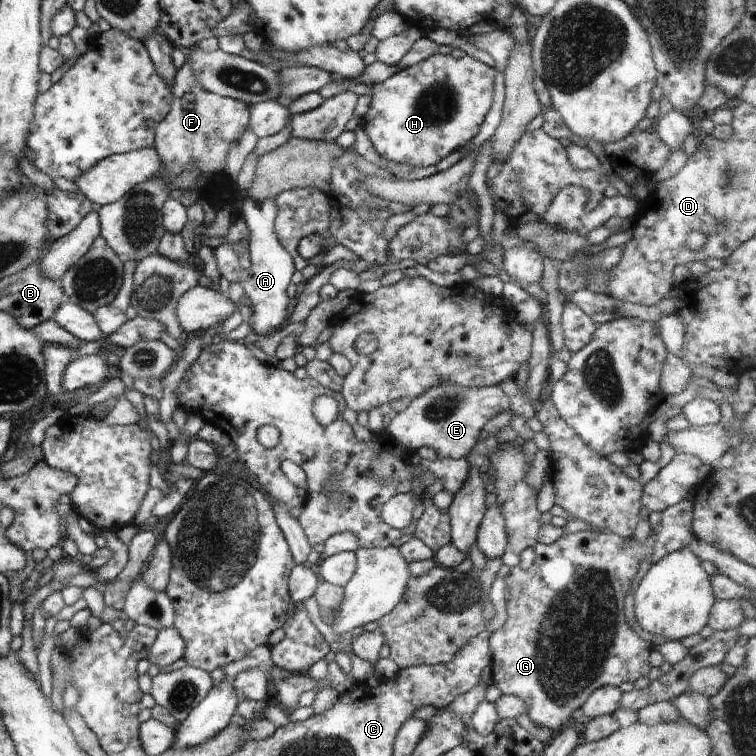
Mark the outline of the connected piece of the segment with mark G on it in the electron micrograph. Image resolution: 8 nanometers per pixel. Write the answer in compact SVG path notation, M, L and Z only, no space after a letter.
M682 500L675 505L665 508L662 511L662 519L660 520L659 526L656 530L650 532L647 538L642 539L642 541L645 541L643 544L640 544L640 542L638 542L640 539L636 537L624 539L614 533L600 534L590 531L578 531L570 534L564 533L561 537L557 538L555 542L549 545L537 542L533 546L536 557L532 567L524 571L516 566L516 568L514 568L514 576L512 576L512 570L510 570L509 575L504 578L509 590L506 596L508 619L504 625L496 630L496 632L493 632L489 638L492 683L502 691L503 695L520 697L523 702L526 703L525 712L536 726L546 726L546 728L552 730L552 734L554 735L571 722L573 716L579 713L581 706L586 702L590 694L602 688L604 684L619 687L621 684L624 684L624 682L636 682L636 680L642 678L642 676L648 677L648 673L651 669L648 656L651 650L647 647L648 642L642 639L638 633L632 631L630 625L627 623L623 610L624 598L626 598L626 595L628 595L628 592L632 589L634 576L636 576L639 564L644 558L650 560L650 562L654 564L667 554L686 548L695 539L695 534L692 532L693 503L693 501Z

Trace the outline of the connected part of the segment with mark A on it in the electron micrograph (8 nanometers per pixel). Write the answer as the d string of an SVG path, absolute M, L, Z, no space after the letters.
M250 199L241 202L241 215L250 229L250 242L248 248L251 256L251 266L242 269L239 283L243 286L246 302L252 307L249 324L254 333L260 336L269 336L277 329L290 324L289 313L293 301L288 298L286 288L290 286L290 279L295 271L292 256L280 244L274 230L276 207L273 199L257 205Z

